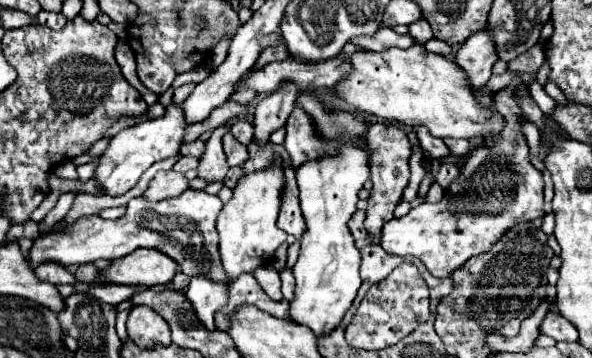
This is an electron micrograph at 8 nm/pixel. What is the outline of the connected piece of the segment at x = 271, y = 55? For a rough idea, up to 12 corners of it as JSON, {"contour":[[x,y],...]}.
{"contour":[[284,40],[264,48],[252,70],[270,62],[286,60],[288,48]]}

